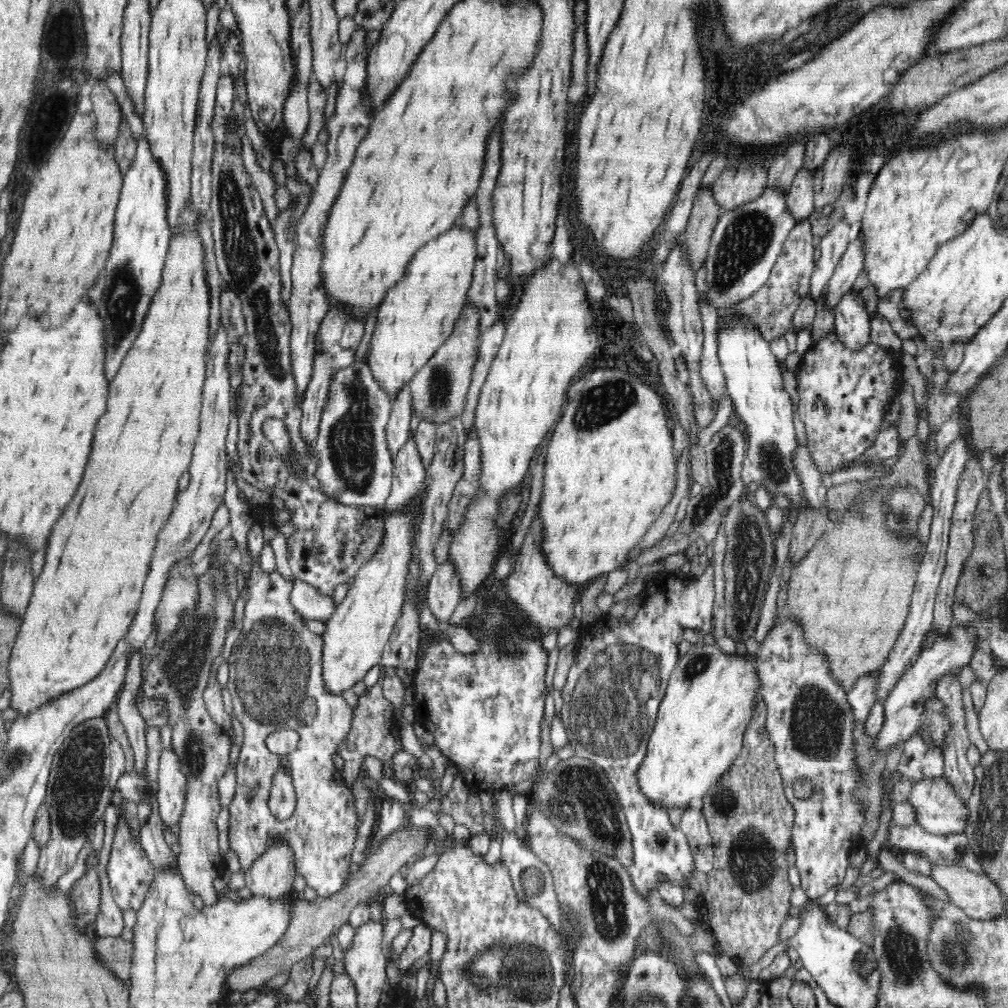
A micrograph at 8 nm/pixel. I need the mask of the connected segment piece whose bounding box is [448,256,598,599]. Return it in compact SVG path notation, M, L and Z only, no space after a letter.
M552 256L552 258L541 269L532 273L531 278L525 282L526 286L524 286L524 294L521 294L519 303L515 306L515 309L512 310L511 317L505 326L506 331L503 335L503 341L499 347L499 351L493 359L487 378L481 387L474 415L474 426L476 427L476 431L478 431L480 451L482 451L482 458L480 458L482 459L482 472L480 472L480 480L478 480L480 481L479 492L477 493L475 500L467 507L465 522L461 525L460 529L454 532L453 542L451 543L448 557L448 560L451 560L451 564L456 567L456 571L458 571L458 575L460 575L460 583L462 583L462 599L469 596L470 592L474 592L476 589L479 591L484 590L484 584L486 584L488 578L491 577L494 564L496 564L498 556L502 554L502 549L504 549L504 547L502 547L502 539L505 539L505 537L504 534L499 532L498 525L496 525L496 516L500 514L500 502L502 502L502 498L504 498L506 494L510 494L510 492L514 492L516 488L522 487L523 478L532 469L539 452L540 444L544 442L544 438L546 438L546 434L552 430L552 426L560 420L563 412L562 404L564 404L564 400L566 400L566 392L571 386L570 382L572 382L574 374L578 374L578 372L582 370L582 366L586 364L586 360L588 360L590 356L593 356L598 347L598 334L596 333L593 314L588 308L590 304L586 299L587 293L584 292L584 288L580 286L580 282L583 282L583 280L578 264L570 259L563 272L560 272L560 266L562 266L560 261Z

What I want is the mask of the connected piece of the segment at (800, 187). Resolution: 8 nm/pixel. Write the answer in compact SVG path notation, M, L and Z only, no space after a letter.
M804 166L793 178L790 188L787 190L786 207L790 215L796 219L796 225L804 219L808 219L814 210L814 176L804 169Z

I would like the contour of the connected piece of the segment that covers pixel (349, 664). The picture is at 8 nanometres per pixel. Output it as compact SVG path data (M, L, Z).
M400 510L398 514L384 513L383 541L376 554L360 567L356 576L350 582L350 588L341 603L335 606L335 611L325 623L326 630L322 635L322 679L324 679L324 690L331 695L340 695L343 690L354 686L355 682L364 678L370 668L381 662L384 647L392 632L396 621L400 618L404 598L404 586L408 576L408 566L416 553L414 542L416 542L415 520L411 510Z

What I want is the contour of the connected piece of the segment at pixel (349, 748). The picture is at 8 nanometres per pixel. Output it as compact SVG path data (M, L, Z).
M381 678L371 688L365 690L364 694L358 696L358 704L353 710L350 732L346 738L337 746L337 754L344 759L340 772L344 777L346 786L352 790L354 779L364 775L364 756L375 756L385 766L389 774L391 771L391 758L394 753L402 752L399 725L394 715L392 703L384 696Z

